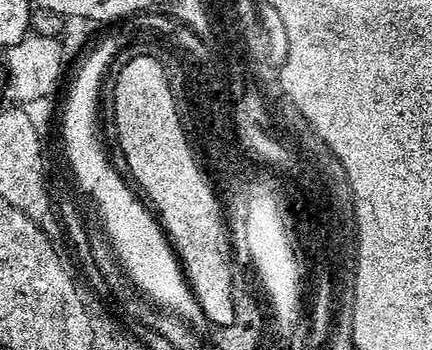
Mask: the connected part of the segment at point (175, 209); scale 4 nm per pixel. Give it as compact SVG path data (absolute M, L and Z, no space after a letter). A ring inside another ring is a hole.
M138 56L115 74L115 86L112 104L116 107L116 136L120 139L120 148L128 163L127 171L138 178L140 185L152 192L156 204L160 204L164 229L170 236L176 236L176 256L192 292L209 323L225 330L230 322L234 322L230 307L232 300L228 300L228 240L224 240L224 228L220 228L222 217L216 216L216 200L212 200L208 184L200 180L200 172L196 172L196 164L192 164L192 156L188 156L188 148L184 148L184 136L180 136L180 128L176 128L176 116L172 116L172 100L168 100L164 76L160 76L160 68L156 68L152 60Z

